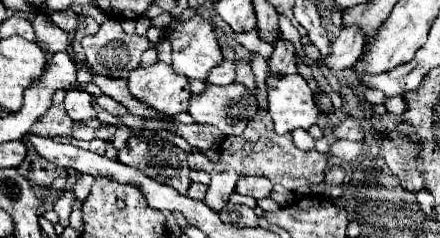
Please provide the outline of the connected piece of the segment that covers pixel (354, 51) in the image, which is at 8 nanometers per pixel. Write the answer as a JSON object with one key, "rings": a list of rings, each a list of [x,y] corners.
{"rings":[[[341,28],[339,38],[331,44],[329,58],[323,60],[327,72],[341,72],[351,68],[363,52],[363,34],[359,28]]]}

